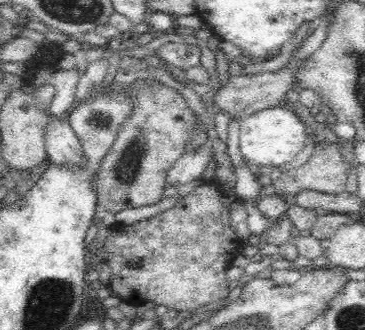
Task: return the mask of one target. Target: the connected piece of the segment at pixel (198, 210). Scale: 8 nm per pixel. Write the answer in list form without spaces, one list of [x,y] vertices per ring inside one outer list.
[[[215,180],[203,183],[181,198],[172,208],[149,219],[131,225],[115,223],[104,241],[107,249],[105,262],[110,267],[112,293],[132,306],[147,301],[172,308],[178,312],[197,310],[213,301],[222,301],[229,295],[227,269],[237,256],[242,242],[230,224],[230,210],[221,202],[223,186]]]

